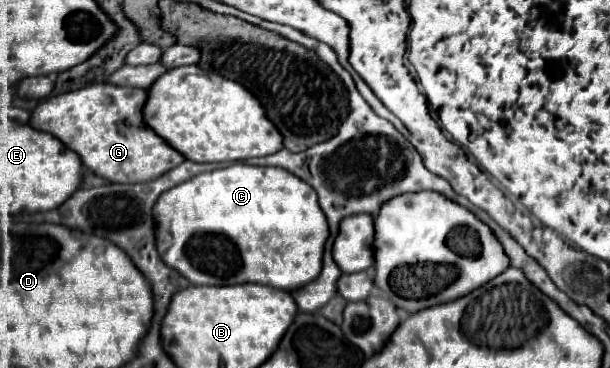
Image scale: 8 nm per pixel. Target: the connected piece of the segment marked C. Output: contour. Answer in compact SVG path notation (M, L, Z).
M235 163L235 165L225 167L225 169L201 173L195 179L189 179L187 183L181 183L179 187L173 187L171 191L165 191L157 199L153 213L155 213L155 247L159 251L159 257L163 259L163 263L167 263L167 267L173 267L181 275L185 275L185 279L189 279L193 285L261 283L261 285L271 285L271 287L277 287L277 289L293 291L293 289L299 289L299 287L311 283L321 273L323 247L325 247L325 241L329 237L327 219L325 219L325 215L323 215L323 211L317 203L315 189L311 185L307 185L305 181L301 181L297 175L293 175L289 171L283 171L281 167L253 167L253 165Z

